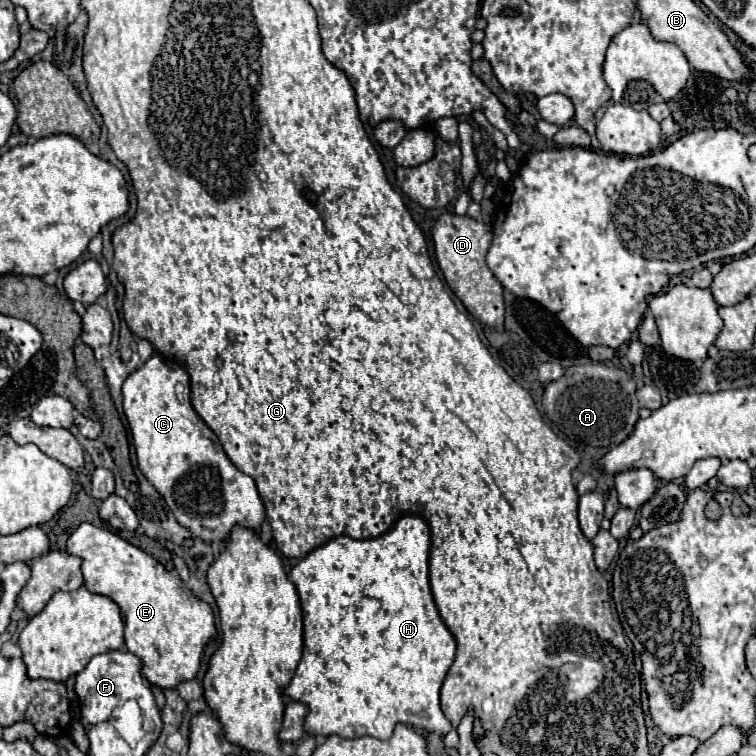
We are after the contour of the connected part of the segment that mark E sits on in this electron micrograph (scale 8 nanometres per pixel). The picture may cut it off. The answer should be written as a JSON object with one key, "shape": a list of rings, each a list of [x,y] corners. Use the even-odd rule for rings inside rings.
{"shape":[[[82,523],[70,535],[66,553],[82,559],[84,587],[90,593],[110,597],[120,607],[124,615],[124,643],[142,661],[144,679],[162,689],[174,689],[178,683],[196,677],[202,651],[216,635],[208,603],[194,597],[180,577],[166,571],[152,555],[92,523]]]}

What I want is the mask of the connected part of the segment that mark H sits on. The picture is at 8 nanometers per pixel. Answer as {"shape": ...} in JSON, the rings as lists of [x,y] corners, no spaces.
{"shape":[[[412,513],[412,515],[402,515],[392,527],[390,531],[386,531],[380,537],[372,537],[372,539],[352,539],[348,535],[340,535],[330,539],[328,543],[320,545],[318,549],[310,551],[288,575],[288,579],[296,585],[298,597],[300,599],[300,607],[304,613],[304,653],[302,659],[296,667],[296,673],[288,685],[288,689],[284,689],[284,693],[300,703],[306,703],[310,713],[306,717],[306,733],[310,735],[340,735],[346,739],[356,739],[356,737],[376,737],[376,739],[390,739],[396,723],[404,723],[404,725],[412,725],[412,727],[422,727],[426,731],[436,731],[440,735],[446,735],[448,731],[452,731],[452,723],[444,717],[442,709],[440,709],[440,701],[438,701],[438,691],[442,687],[442,681],[454,661],[454,653],[456,653],[456,639],[450,633],[450,629],[444,625],[436,603],[432,599],[432,591],[430,591],[430,583],[426,583],[426,575],[428,575],[428,561],[426,561],[426,551],[430,551],[430,527],[426,523],[426,519],[422,519],[420,515]]]}

